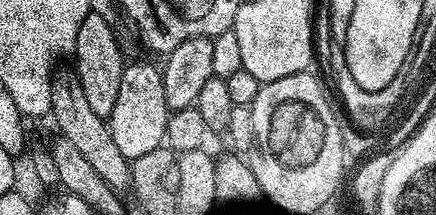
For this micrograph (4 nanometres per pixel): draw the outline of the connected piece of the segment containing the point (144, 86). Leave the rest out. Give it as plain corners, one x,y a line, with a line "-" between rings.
129,61
122,72
122,84
118,88
114,114
106,119
110,136
114,136
122,156
131,160
144,155
145,152
154,152
154,148
165,145
169,113
161,67
157,63
155,66
152,62

